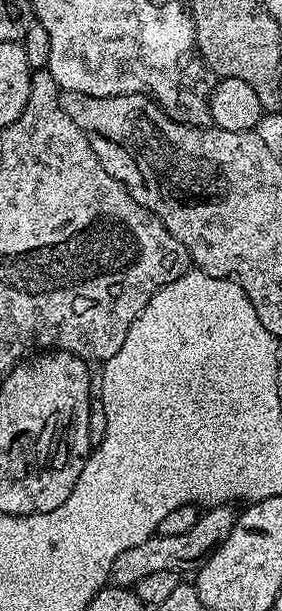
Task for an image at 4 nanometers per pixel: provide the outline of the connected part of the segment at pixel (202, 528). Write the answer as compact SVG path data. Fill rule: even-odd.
M232 505L214 506L206 509L198 517L187 532L179 532L179 536L163 536L156 533L153 537L143 540L143 544L135 544L135 548L127 548L121 553L113 565L112 581L126 588L136 587L143 576L160 570L176 570L178 572L196 571L212 554L220 548L223 540L231 536L233 525L237 523L238 511Z

